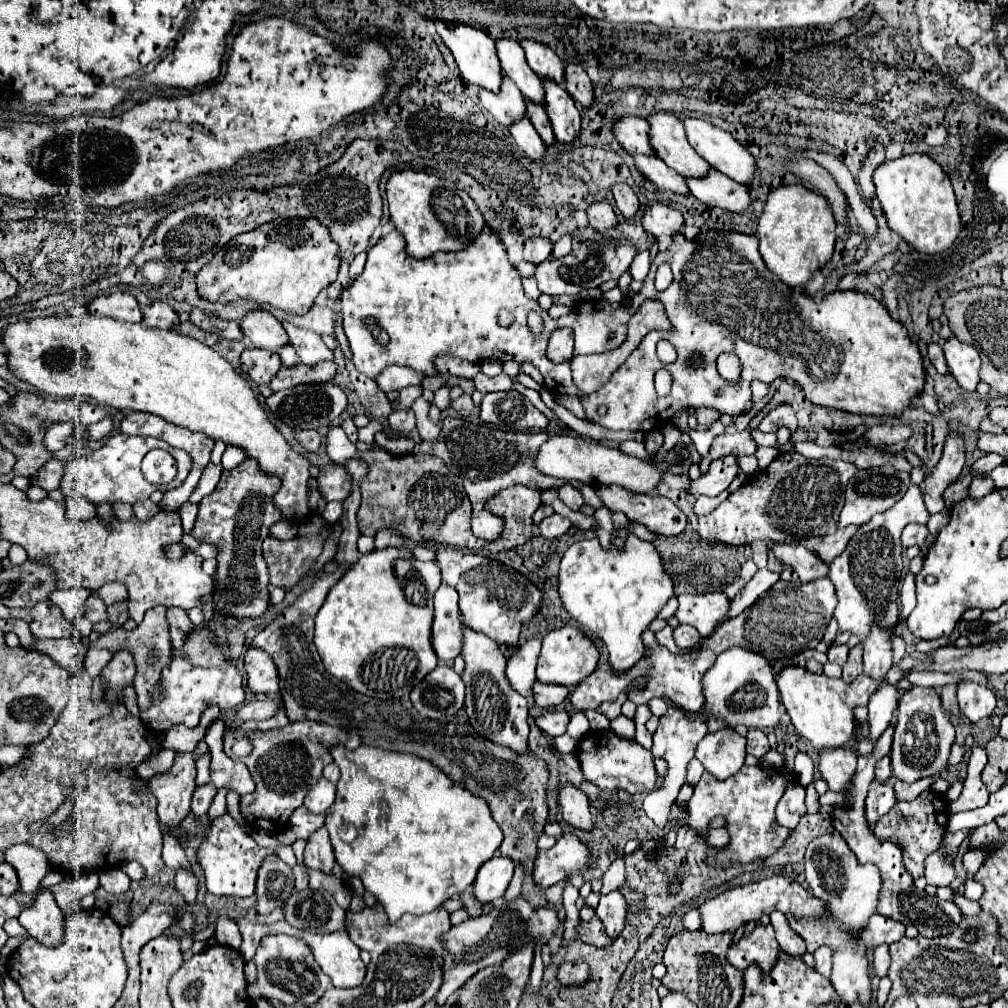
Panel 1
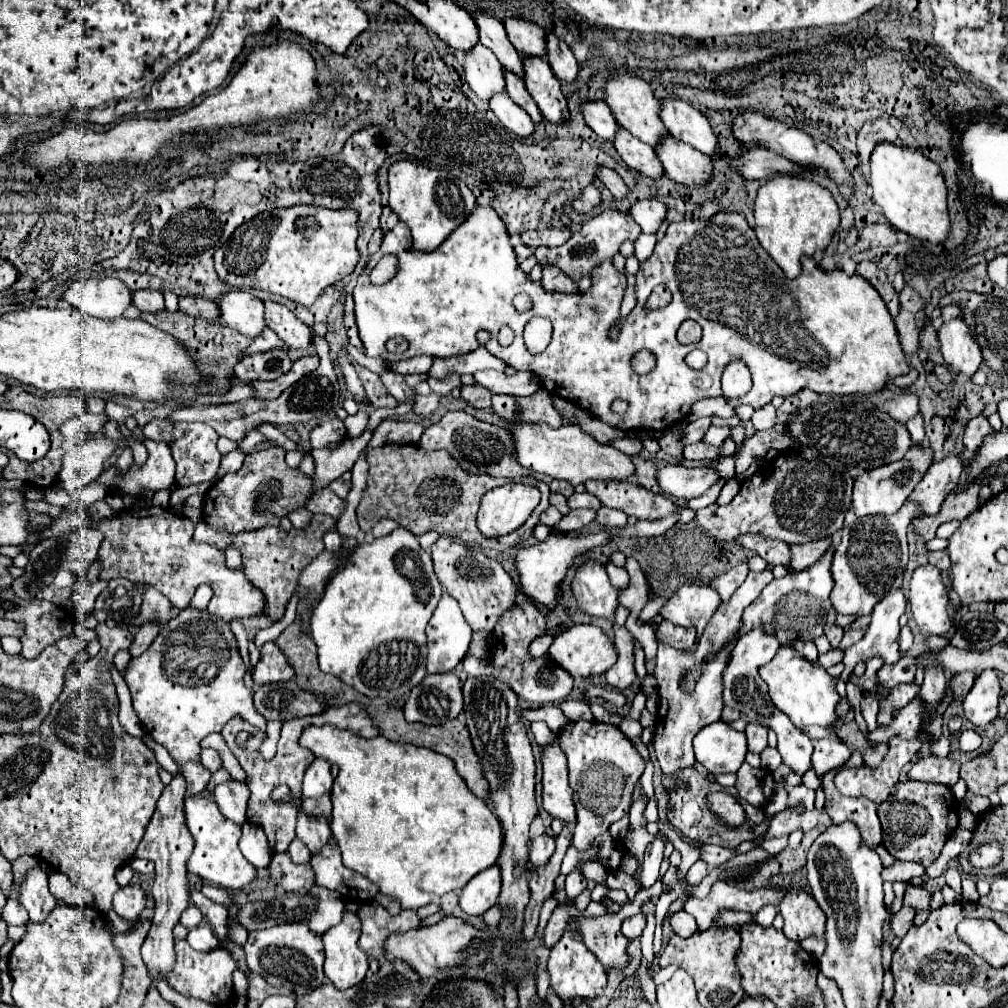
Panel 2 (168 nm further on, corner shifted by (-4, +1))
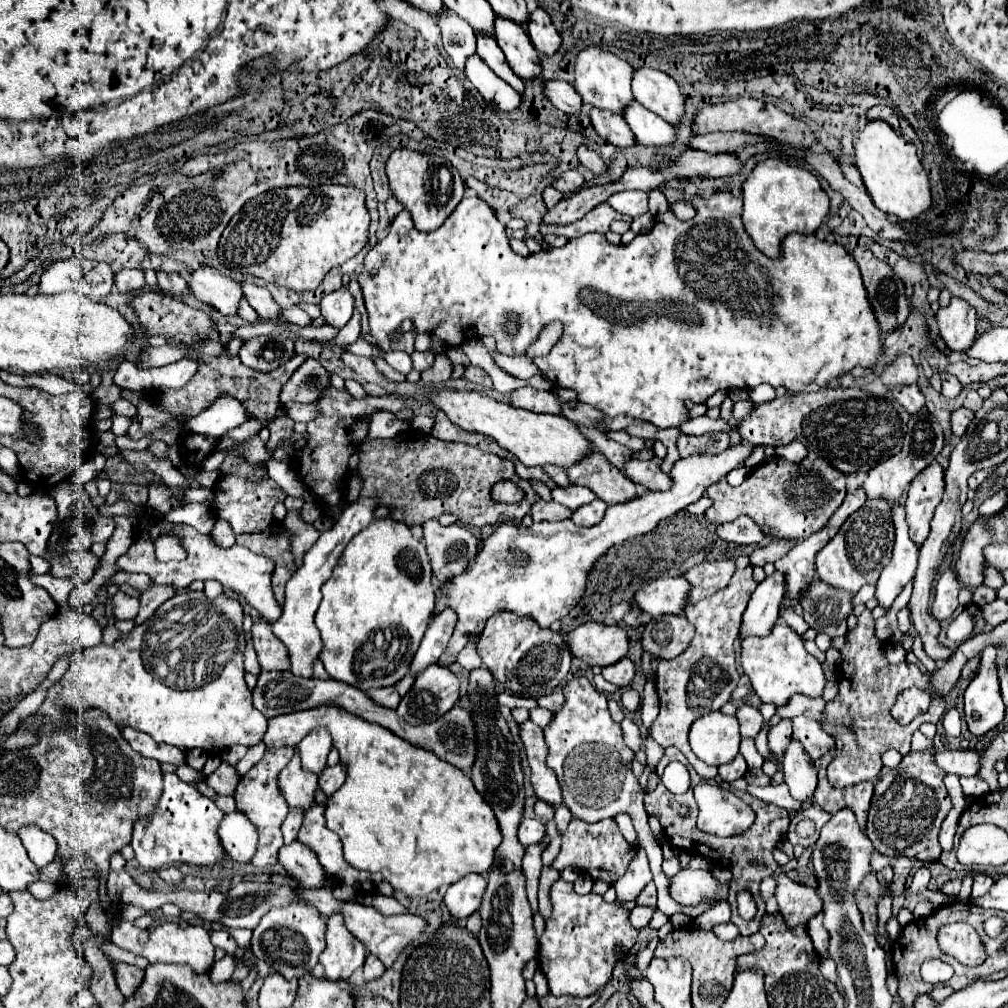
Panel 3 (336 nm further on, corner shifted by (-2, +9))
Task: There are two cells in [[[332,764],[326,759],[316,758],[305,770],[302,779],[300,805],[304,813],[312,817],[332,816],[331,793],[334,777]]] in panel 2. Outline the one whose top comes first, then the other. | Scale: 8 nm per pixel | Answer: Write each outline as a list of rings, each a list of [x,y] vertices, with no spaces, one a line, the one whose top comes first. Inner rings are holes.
[[[313,759],[302,779],[301,799],[319,798],[330,793],[334,783],[331,767],[326,759]]]
[[[328,793],[319,798],[304,798],[301,799],[300,805],[304,813],[312,817],[326,817],[332,816],[332,801],[331,793]]]

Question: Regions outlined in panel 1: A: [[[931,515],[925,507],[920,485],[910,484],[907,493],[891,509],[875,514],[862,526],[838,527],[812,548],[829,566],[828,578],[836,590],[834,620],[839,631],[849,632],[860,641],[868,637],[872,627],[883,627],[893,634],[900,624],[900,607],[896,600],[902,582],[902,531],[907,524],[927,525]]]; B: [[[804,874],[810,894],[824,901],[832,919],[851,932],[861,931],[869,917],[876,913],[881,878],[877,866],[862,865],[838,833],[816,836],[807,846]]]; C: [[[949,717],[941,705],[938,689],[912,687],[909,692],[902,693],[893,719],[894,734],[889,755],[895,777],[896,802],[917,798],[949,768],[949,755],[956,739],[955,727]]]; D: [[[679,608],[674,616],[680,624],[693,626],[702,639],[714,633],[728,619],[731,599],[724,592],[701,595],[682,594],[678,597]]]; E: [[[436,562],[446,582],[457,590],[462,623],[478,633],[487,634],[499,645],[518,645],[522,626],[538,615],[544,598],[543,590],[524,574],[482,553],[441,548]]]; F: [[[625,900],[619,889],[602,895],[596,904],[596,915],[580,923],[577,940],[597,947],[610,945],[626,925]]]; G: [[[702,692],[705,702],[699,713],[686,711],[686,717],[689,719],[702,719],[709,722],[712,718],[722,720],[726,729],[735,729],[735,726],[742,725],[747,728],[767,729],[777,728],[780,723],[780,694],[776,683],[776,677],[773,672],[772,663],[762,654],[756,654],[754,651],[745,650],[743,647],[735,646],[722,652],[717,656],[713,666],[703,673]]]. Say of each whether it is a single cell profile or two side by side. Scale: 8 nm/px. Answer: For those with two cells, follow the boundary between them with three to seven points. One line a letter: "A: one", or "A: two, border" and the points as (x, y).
A: two, border (861, 526), (840, 554), (827, 564)
B: one
C: two, border (895, 779), (898, 778), (907, 782), (928, 776), (934, 779)
D: one
E: one
F: two, border (595, 915), (602, 924), (604, 931), (612, 938)
G: one

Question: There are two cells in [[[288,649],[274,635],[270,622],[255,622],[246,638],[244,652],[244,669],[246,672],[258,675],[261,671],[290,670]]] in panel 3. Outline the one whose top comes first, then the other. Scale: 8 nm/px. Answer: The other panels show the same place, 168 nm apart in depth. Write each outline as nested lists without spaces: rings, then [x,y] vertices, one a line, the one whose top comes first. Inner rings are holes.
[[[270,622],[253,623],[249,637],[252,638],[261,671],[290,670],[291,665],[288,649],[274,635]]]
[[[246,638],[246,646],[244,652],[244,669],[246,672],[258,675],[261,672],[260,666],[258,664],[256,652],[252,642],[252,638]]]

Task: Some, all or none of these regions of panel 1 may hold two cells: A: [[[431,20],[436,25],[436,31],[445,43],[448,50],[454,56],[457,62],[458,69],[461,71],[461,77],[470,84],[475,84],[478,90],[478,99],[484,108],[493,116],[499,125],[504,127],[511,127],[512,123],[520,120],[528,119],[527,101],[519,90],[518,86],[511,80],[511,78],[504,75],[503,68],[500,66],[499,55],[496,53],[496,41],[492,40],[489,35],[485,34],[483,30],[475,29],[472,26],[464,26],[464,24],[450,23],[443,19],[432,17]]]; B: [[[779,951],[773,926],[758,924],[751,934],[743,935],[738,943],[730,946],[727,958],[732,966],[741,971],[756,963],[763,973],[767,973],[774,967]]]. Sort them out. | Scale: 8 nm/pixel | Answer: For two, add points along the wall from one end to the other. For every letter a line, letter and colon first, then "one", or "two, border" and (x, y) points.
A: two, border (504, 75), (497, 92), (483, 87), (479, 89)
B: one

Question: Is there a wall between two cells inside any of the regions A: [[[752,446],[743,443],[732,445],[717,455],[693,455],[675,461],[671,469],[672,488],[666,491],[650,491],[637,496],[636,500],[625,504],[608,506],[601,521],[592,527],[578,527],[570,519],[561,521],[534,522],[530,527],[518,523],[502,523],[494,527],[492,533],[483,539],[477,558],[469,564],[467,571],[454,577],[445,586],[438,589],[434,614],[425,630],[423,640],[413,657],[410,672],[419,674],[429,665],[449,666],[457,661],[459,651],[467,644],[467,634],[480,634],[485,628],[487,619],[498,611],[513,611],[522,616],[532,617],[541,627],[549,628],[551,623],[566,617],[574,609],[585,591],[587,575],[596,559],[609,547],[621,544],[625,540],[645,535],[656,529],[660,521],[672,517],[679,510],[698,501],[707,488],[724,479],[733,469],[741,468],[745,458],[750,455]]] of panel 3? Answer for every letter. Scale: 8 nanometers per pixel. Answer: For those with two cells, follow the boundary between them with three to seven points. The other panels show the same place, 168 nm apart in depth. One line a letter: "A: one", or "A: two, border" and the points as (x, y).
A: two, border (434, 614), (447, 605), (455, 611), (457, 617), (455, 628), (438, 663)

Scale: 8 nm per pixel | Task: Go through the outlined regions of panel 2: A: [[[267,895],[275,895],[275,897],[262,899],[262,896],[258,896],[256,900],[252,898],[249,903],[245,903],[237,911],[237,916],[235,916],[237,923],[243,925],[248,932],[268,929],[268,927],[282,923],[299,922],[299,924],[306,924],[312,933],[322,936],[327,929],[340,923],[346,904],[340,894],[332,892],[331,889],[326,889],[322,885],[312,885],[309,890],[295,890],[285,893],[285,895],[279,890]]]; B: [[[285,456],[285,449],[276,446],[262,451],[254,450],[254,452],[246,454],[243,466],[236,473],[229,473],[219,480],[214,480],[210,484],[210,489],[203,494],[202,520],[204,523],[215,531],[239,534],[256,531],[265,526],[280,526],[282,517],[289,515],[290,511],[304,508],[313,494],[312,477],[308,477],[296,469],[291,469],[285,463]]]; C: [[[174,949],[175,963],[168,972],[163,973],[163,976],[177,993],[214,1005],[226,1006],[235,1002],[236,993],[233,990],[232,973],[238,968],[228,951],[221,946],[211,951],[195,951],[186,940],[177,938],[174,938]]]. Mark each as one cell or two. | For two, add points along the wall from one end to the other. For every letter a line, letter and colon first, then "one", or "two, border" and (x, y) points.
A: one
B: one
C: one

